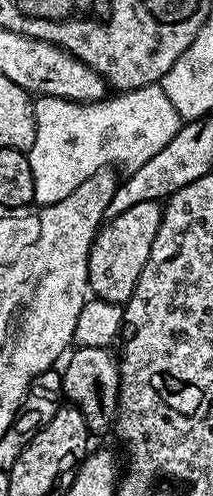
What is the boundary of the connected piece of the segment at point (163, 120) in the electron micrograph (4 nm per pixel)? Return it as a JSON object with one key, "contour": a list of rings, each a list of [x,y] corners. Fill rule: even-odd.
{"contour":[[[161,84],[145,85],[139,89],[127,89],[117,95],[107,96],[101,101],[69,101],[59,97],[39,96],[34,101],[36,119],[36,143],[28,150],[34,184],[34,205],[55,205],[60,199],[68,199],[84,179],[96,175],[98,169],[109,169],[123,165],[126,171],[144,167],[156,151],[168,147],[184,122],[172,107],[172,99],[164,95]]]}

